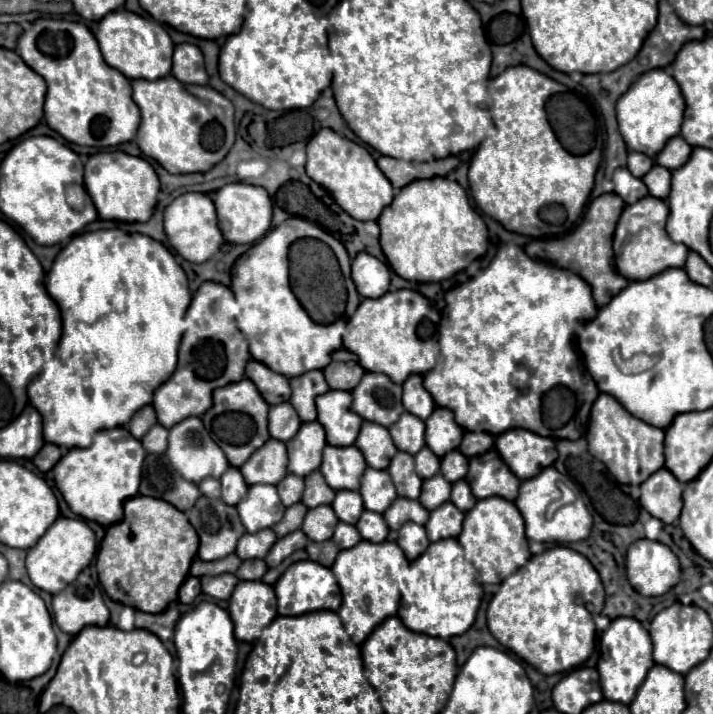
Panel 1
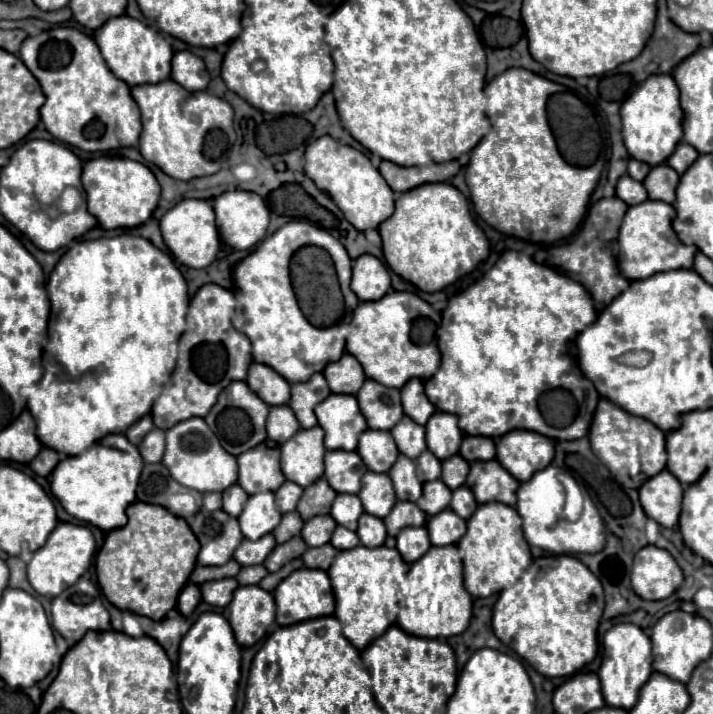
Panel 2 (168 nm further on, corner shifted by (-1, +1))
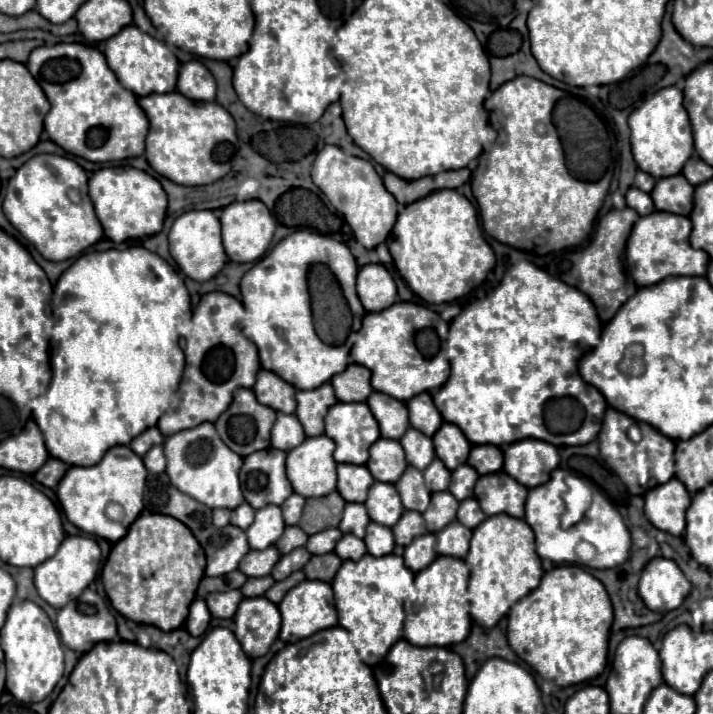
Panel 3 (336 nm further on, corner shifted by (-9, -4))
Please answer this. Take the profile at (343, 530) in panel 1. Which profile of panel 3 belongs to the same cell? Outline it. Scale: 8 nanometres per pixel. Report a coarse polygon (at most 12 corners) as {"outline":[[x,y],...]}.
{"outline":[[347,533],[335,553],[357,561],[367,553],[363,539]]}

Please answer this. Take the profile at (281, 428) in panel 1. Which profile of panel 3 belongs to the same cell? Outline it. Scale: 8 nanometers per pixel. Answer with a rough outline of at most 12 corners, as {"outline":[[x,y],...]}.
{"outline":[[277,413],[271,445],[291,451],[305,431],[295,415]]}

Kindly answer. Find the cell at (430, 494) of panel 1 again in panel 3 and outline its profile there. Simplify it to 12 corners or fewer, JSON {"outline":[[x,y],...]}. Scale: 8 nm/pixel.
{"outline":[[449,491],[433,493],[423,513],[429,533],[455,519],[459,501]]}

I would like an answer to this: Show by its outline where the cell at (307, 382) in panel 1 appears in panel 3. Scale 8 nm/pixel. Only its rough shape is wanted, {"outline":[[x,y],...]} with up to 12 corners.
{"outline":[[331,383],[297,391],[305,435],[323,435],[323,417],[337,403]]}

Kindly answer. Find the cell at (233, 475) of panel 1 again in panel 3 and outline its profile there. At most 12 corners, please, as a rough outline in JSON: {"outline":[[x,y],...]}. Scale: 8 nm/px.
{"outline":[[241,503],[231,511],[231,525],[247,529],[255,509]]}

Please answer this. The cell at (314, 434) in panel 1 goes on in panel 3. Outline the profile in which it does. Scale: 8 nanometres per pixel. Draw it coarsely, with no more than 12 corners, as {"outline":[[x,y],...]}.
{"outline":[[307,437],[287,453],[293,491],[335,489],[335,443]]}

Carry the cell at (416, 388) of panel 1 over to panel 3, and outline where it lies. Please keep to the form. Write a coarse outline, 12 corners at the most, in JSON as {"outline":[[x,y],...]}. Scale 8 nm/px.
{"outline":[[429,393],[407,401],[411,425],[431,437],[443,423]]}

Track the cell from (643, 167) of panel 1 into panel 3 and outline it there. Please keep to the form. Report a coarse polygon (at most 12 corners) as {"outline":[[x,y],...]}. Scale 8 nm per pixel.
{"outline":[[637,171],[635,185],[641,191],[651,193],[655,179]]}

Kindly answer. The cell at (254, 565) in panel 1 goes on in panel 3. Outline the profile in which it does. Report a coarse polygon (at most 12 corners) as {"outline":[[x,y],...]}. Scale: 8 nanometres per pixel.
{"outline":[[271,575],[247,579],[241,587],[245,597],[259,597],[275,583]]}

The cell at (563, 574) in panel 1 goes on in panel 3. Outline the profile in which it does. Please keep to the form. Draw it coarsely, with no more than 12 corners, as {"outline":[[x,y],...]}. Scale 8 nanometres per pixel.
{"outline":[[579,565],[511,607],[511,649],[567,687],[605,669],[613,607]]}

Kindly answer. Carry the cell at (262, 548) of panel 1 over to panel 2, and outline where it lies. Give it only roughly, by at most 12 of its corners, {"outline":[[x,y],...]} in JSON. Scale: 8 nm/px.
{"outline":[[273,534],[243,540],[233,558],[241,566],[263,564],[275,548]]}

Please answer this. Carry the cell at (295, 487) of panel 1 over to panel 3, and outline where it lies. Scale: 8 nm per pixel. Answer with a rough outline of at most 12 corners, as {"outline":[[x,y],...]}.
{"outline":[[289,495],[281,505],[285,523],[297,525],[305,497]]}

